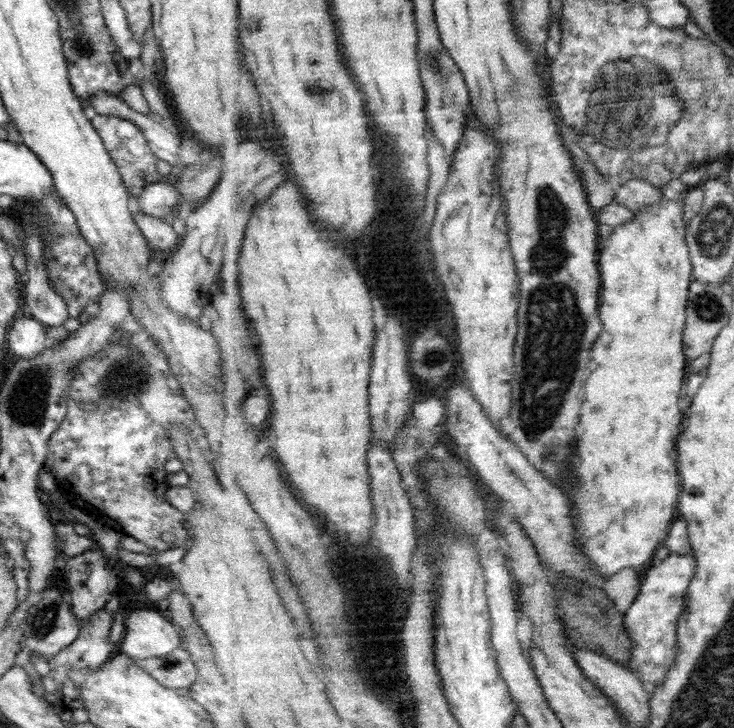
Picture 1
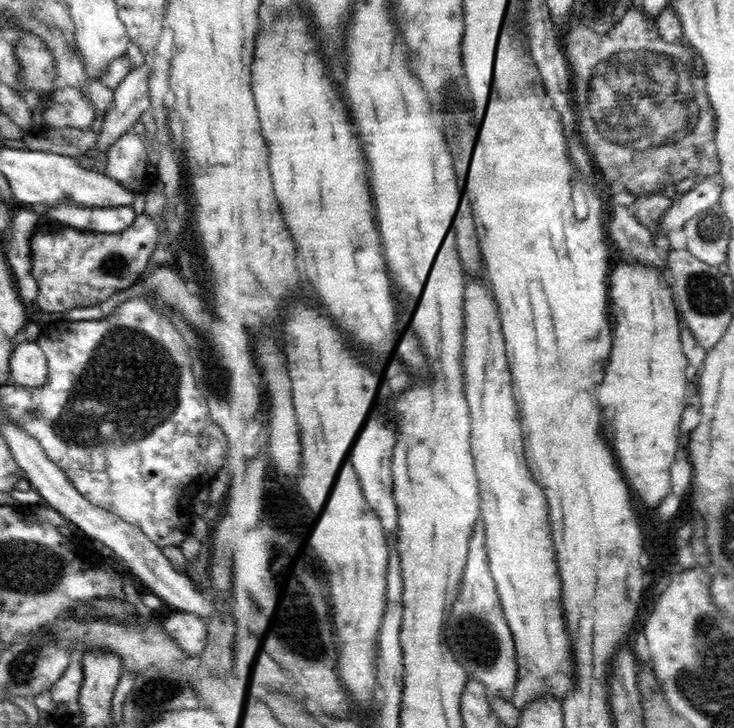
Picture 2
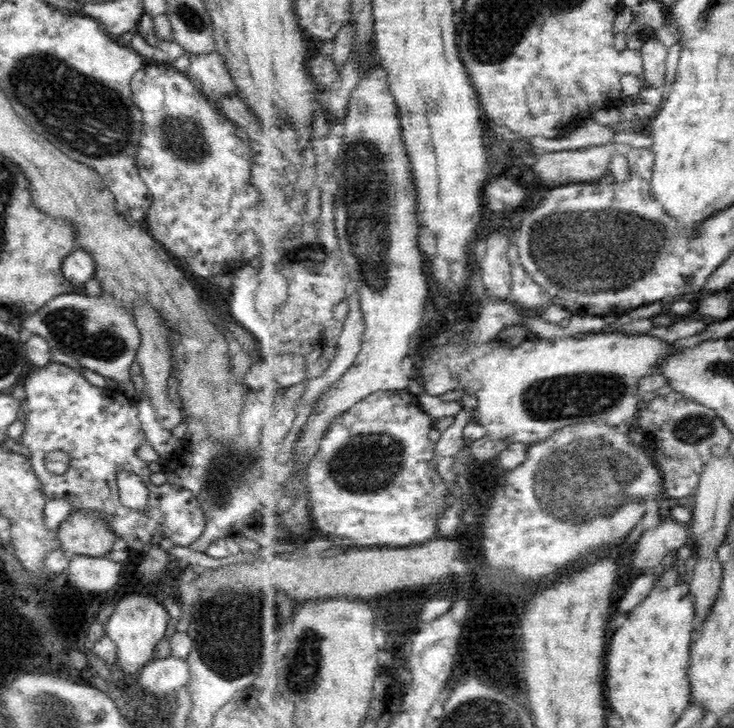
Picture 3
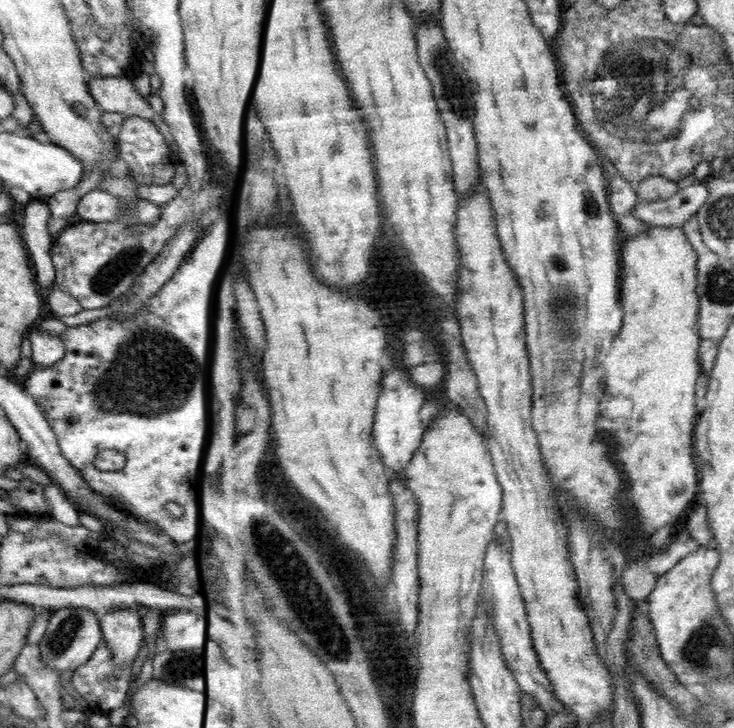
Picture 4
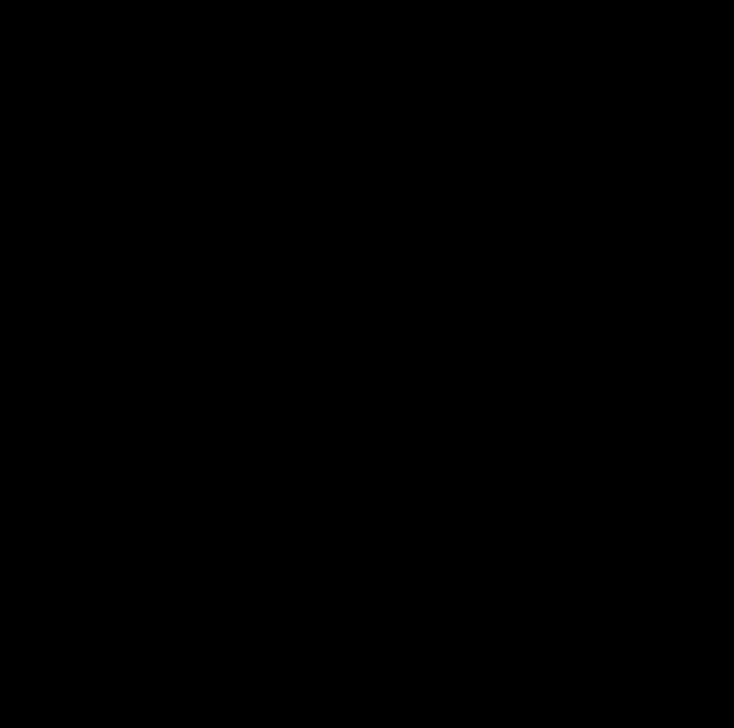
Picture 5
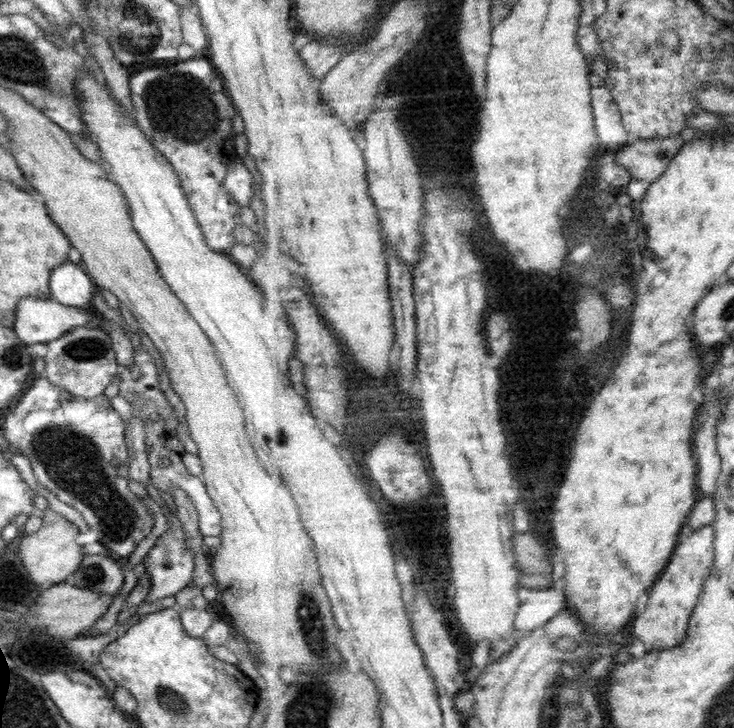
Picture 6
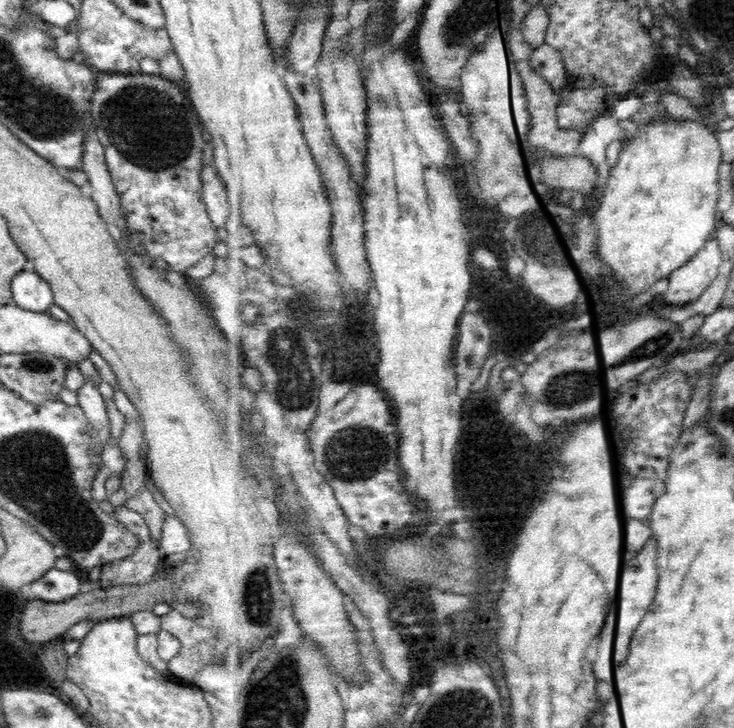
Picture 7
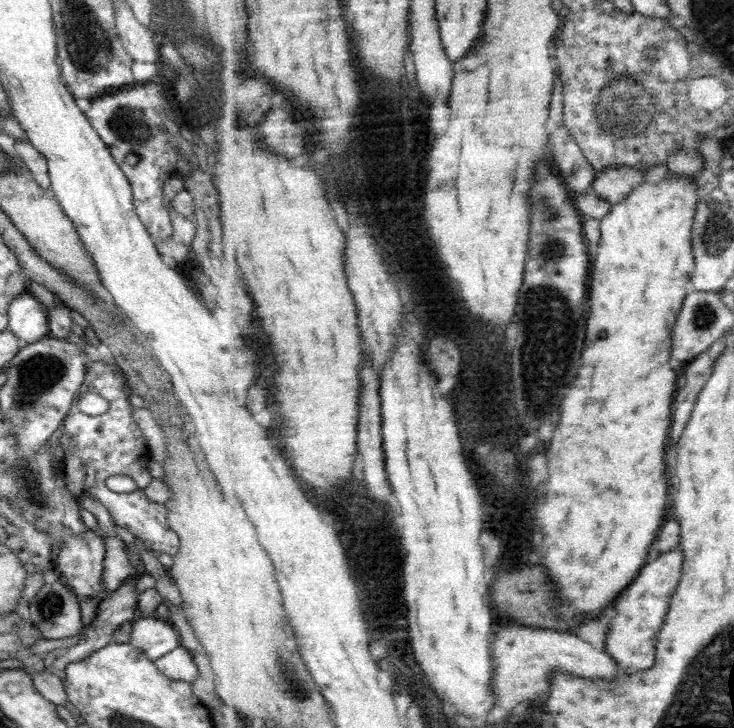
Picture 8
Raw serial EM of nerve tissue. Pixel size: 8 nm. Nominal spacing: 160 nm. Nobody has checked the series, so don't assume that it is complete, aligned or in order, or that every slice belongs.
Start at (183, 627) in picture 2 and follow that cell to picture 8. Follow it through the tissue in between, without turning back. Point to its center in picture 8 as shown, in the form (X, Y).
(156, 638)

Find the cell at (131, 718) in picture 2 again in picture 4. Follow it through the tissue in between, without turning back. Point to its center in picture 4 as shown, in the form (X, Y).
(196, 669)

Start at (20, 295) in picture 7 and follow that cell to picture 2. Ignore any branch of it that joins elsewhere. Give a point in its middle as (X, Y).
(28, 367)

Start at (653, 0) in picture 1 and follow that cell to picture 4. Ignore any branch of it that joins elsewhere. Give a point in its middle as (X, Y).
(681, 4)

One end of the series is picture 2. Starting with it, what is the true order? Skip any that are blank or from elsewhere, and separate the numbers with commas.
2, 4, 1, 8, 6, 7, 3

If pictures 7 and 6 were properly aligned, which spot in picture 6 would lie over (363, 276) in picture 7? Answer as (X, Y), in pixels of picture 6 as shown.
(398, 259)

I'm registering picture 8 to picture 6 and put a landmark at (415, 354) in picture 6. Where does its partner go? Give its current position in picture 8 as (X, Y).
(371, 373)

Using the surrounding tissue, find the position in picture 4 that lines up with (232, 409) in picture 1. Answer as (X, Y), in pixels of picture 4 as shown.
(228, 401)

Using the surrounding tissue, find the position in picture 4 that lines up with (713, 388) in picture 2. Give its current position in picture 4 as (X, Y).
(729, 377)

